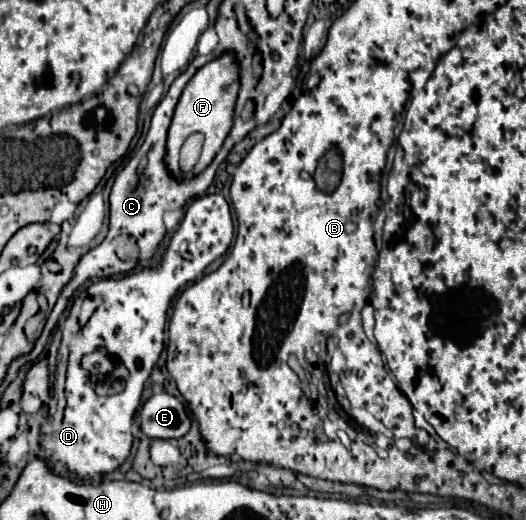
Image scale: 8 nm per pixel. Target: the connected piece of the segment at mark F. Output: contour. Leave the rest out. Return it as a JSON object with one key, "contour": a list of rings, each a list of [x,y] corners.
{"contour":[[[223,52],[215,60],[207,62],[187,82],[187,86],[179,98],[179,104],[175,108],[175,116],[173,116],[173,122],[169,128],[169,136],[167,136],[167,166],[177,178],[181,178],[179,150],[191,132],[203,132],[205,134],[201,158],[195,164],[193,174],[199,174],[213,160],[213,156],[219,152],[223,140],[227,138],[227,134],[233,126],[233,110],[235,110],[237,94],[239,94],[239,62],[235,60],[235,56],[231,56],[231,52]]]}

